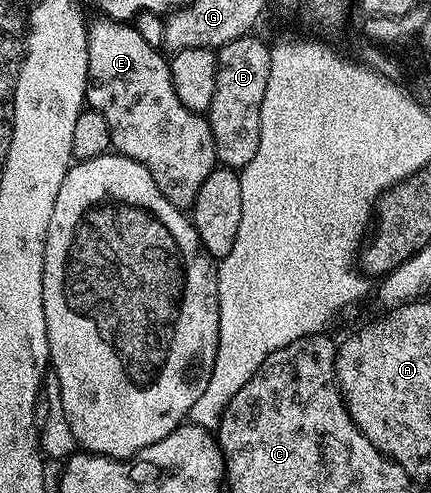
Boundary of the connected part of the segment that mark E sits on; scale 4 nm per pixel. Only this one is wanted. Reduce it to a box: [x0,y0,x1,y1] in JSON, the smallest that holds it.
[86,19,217,211]

